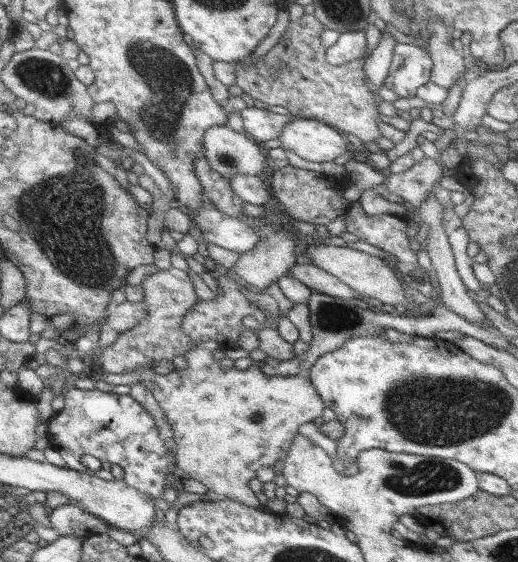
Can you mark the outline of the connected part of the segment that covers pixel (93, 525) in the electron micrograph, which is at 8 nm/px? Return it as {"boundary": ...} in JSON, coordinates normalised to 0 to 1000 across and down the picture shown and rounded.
{"boundary":[[[135,895],[93,911],[93,920],[110,950],[160,956],[160,961],[180,952],[207,948],[212,940],[201,925],[170,915]]]}

